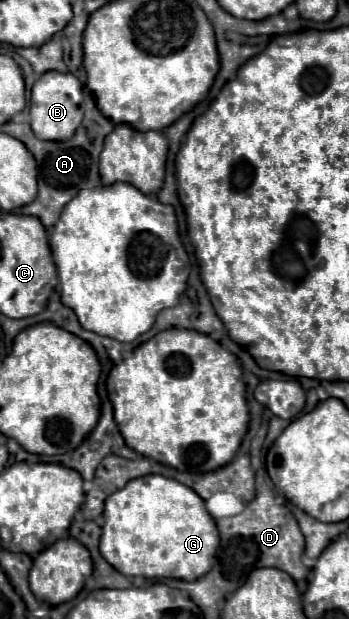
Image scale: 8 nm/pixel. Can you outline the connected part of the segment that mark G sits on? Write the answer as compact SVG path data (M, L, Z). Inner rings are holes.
M138 477L106 499L100 553L122 575L194 581L212 569L218 545L216 521L210 517L204 499L176 479Z

